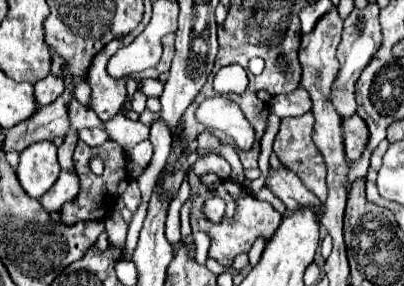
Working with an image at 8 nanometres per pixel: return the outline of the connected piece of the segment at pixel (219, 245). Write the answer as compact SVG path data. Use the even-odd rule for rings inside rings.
M190 172L190 186L192 186L192 196L194 196L194 208L190 212L190 224L192 224L192 232L206 232L212 238L210 244L210 256L216 258L220 264L230 266L234 262L234 258L242 252L248 252L252 248L252 244L262 238L264 242L270 242L274 232L280 226L280 216L278 212L272 208L272 204L260 202L254 196L250 196L246 192L244 186L236 184L234 180L220 180L214 186L204 186L192 172ZM210 196L220 196L226 200L226 214L224 220L220 224L212 224L204 218L202 214L202 204L204 200L208 200Z

